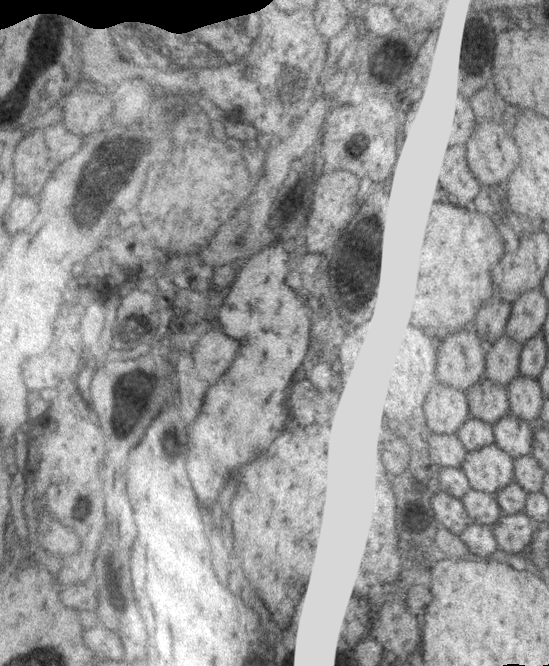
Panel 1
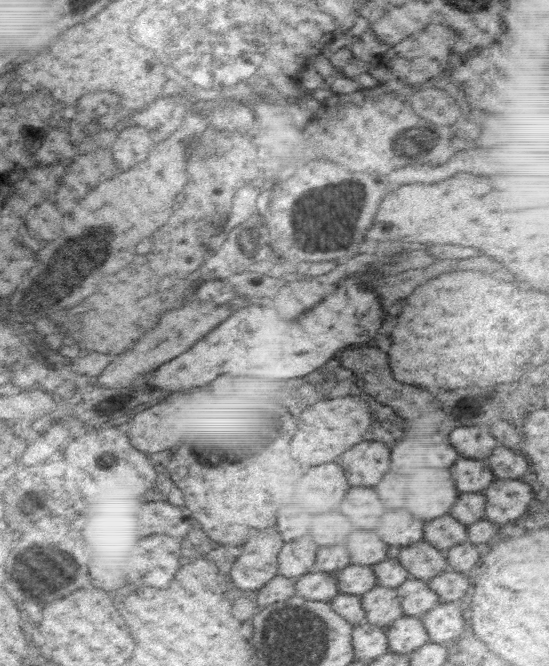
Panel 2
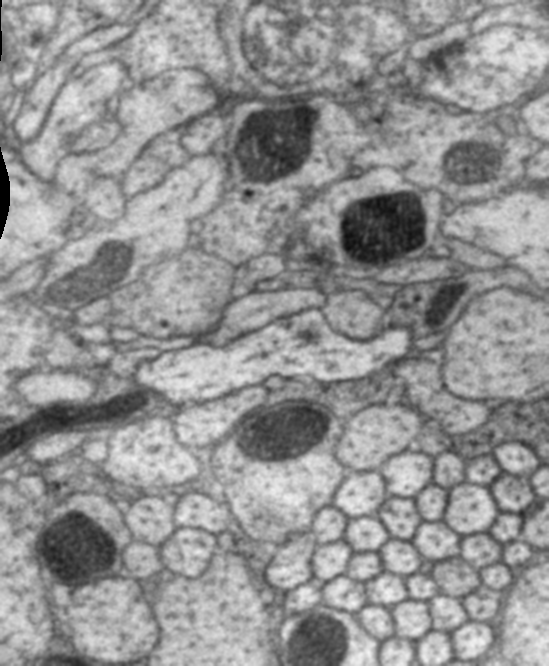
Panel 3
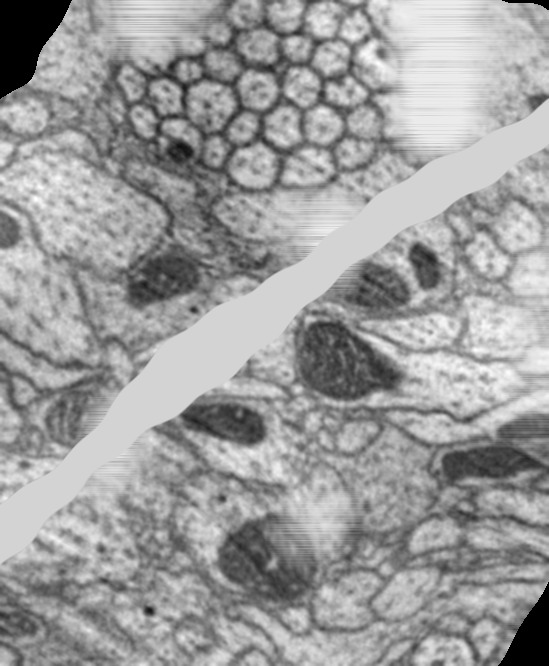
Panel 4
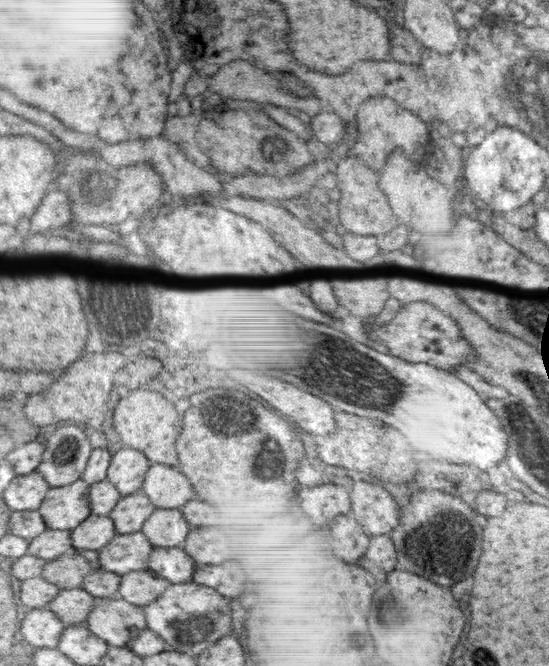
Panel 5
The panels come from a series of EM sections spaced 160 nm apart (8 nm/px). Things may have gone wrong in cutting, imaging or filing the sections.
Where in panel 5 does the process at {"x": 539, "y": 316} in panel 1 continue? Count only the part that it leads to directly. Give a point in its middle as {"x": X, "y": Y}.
{"x": 208, "y": 547}

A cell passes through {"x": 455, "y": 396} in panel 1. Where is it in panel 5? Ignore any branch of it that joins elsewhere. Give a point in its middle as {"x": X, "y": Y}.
{"x": 127, "y": 470}

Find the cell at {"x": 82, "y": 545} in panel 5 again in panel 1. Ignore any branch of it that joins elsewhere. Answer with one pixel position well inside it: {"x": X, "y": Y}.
{"x": 513, "y": 436}

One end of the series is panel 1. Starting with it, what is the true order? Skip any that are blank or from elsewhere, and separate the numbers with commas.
1, 2, 3, 4, 5

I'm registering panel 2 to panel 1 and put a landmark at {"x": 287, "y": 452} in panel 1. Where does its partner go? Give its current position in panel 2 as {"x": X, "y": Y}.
{"x": 405, "y": 338}

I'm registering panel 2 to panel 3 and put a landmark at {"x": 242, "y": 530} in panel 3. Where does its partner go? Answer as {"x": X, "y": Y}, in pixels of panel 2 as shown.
{"x": 209, "y": 533}

